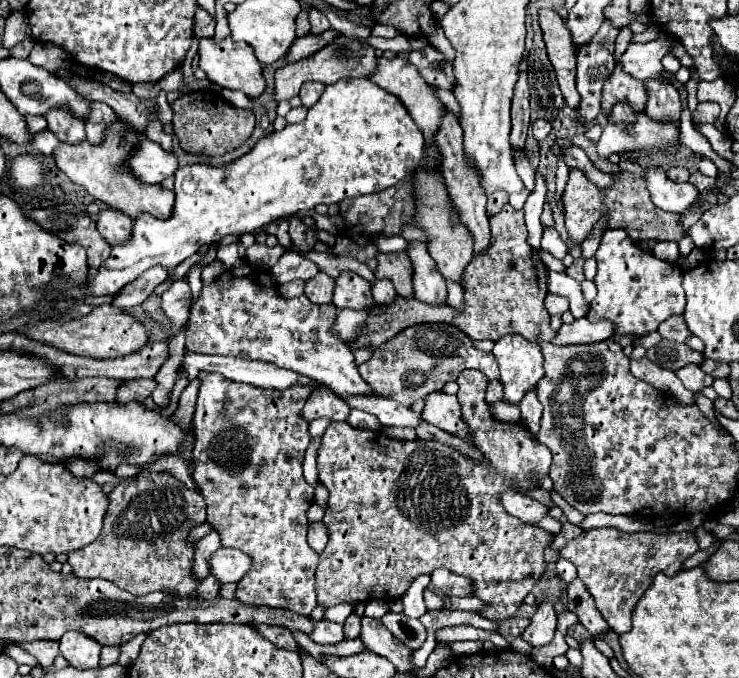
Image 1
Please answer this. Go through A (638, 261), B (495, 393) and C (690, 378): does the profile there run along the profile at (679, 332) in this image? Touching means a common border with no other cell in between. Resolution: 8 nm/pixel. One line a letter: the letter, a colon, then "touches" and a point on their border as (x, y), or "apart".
A: touches (667, 319)
B: apart
C: apart

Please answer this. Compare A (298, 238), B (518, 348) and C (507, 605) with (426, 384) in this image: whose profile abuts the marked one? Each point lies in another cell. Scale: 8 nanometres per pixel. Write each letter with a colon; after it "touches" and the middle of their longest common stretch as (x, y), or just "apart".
A: apart
B: touches (497, 363)
C: touches (474, 369)

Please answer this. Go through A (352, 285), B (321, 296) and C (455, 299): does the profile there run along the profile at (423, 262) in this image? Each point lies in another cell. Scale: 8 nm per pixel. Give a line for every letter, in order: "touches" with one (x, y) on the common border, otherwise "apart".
A: apart
B: apart
C: touches (447, 291)

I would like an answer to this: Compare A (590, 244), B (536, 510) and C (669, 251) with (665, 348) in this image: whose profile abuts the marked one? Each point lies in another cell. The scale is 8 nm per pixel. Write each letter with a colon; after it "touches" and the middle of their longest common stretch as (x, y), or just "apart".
A: apart
B: apart
C: apart

